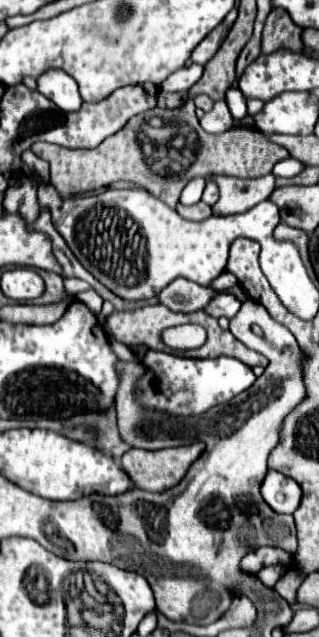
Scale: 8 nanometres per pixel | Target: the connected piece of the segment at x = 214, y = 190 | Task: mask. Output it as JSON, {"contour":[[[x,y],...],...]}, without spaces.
{"contour":[[[208,181],[208,183],[206,183],[206,189],[204,189],[204,195],[202,195],[202,201],[212,207],[212,205],[218,201],[218,197],[220,197],[218,185],[216,185],[214,181]]]}

